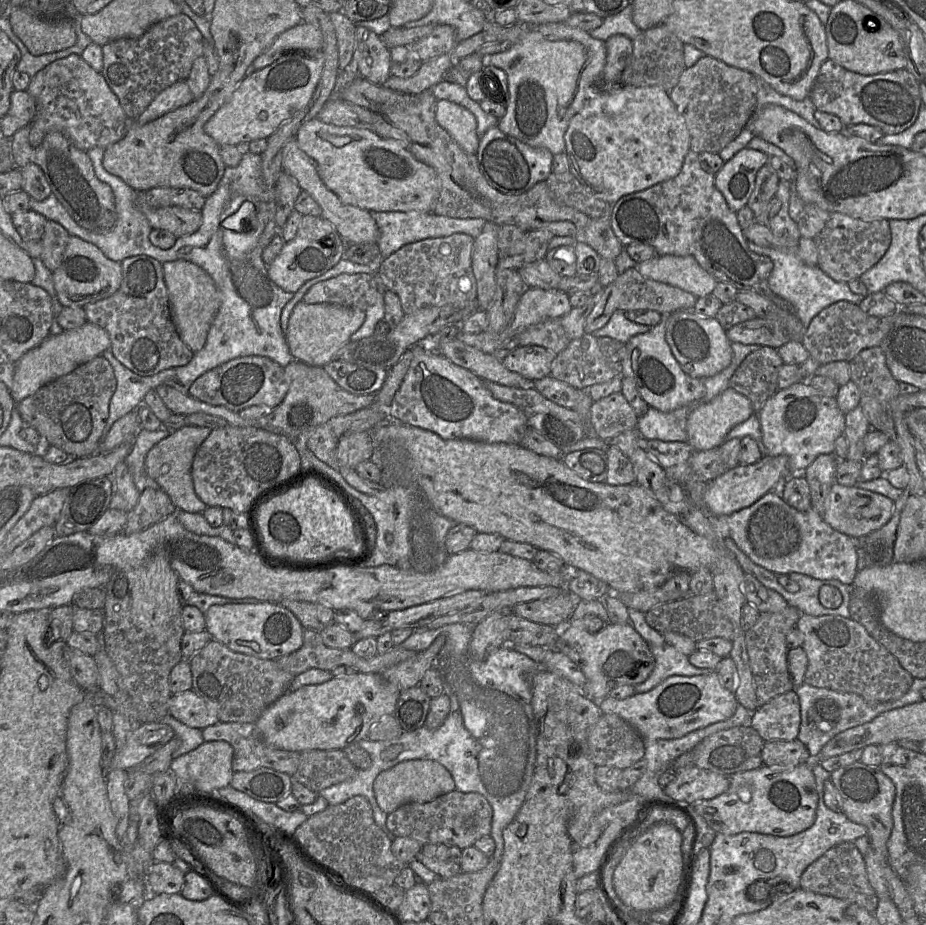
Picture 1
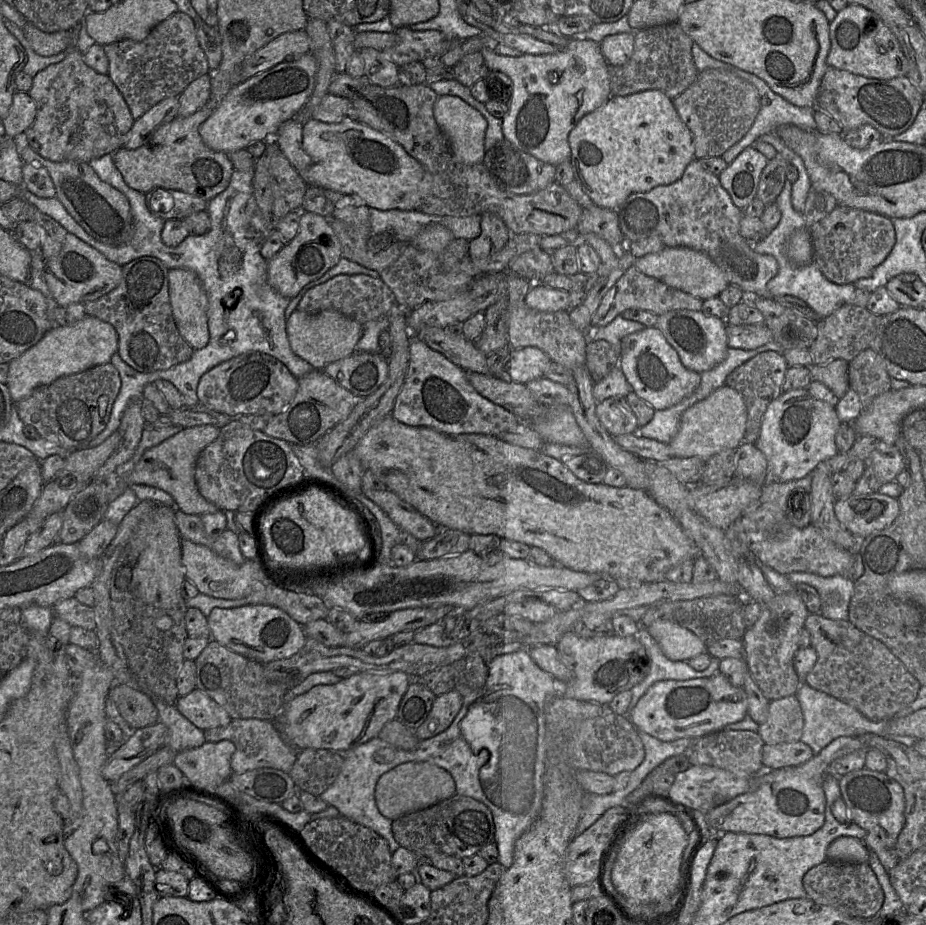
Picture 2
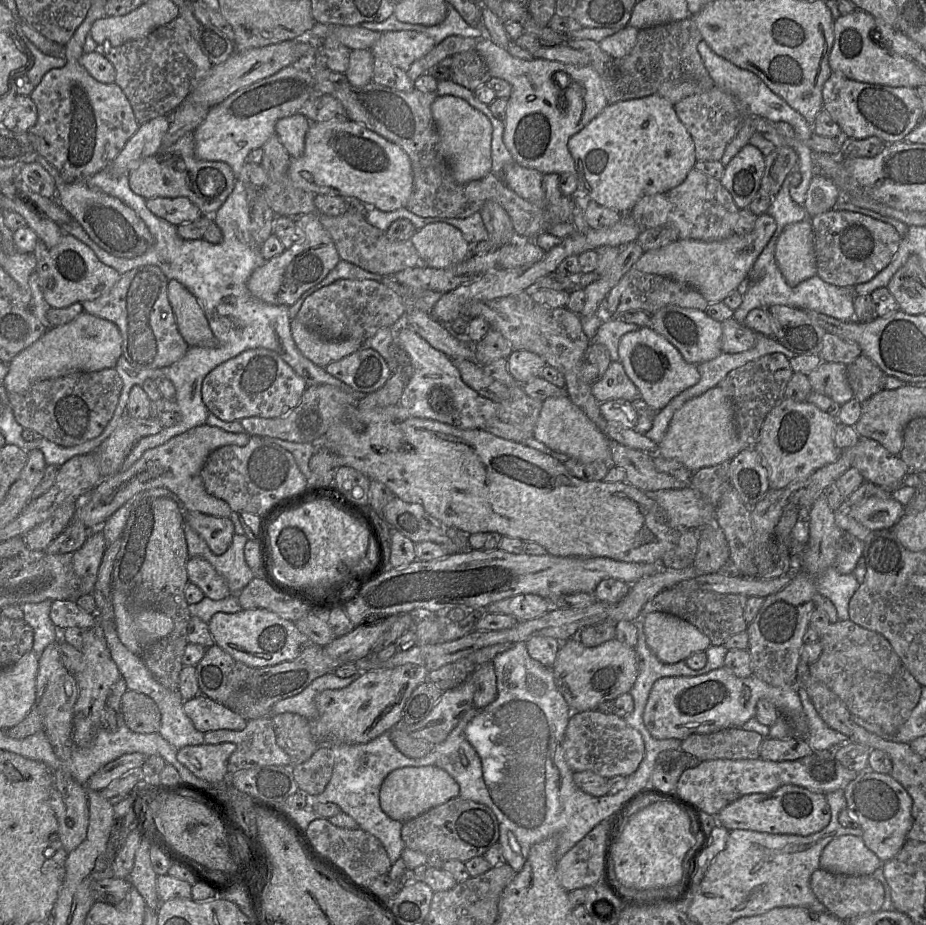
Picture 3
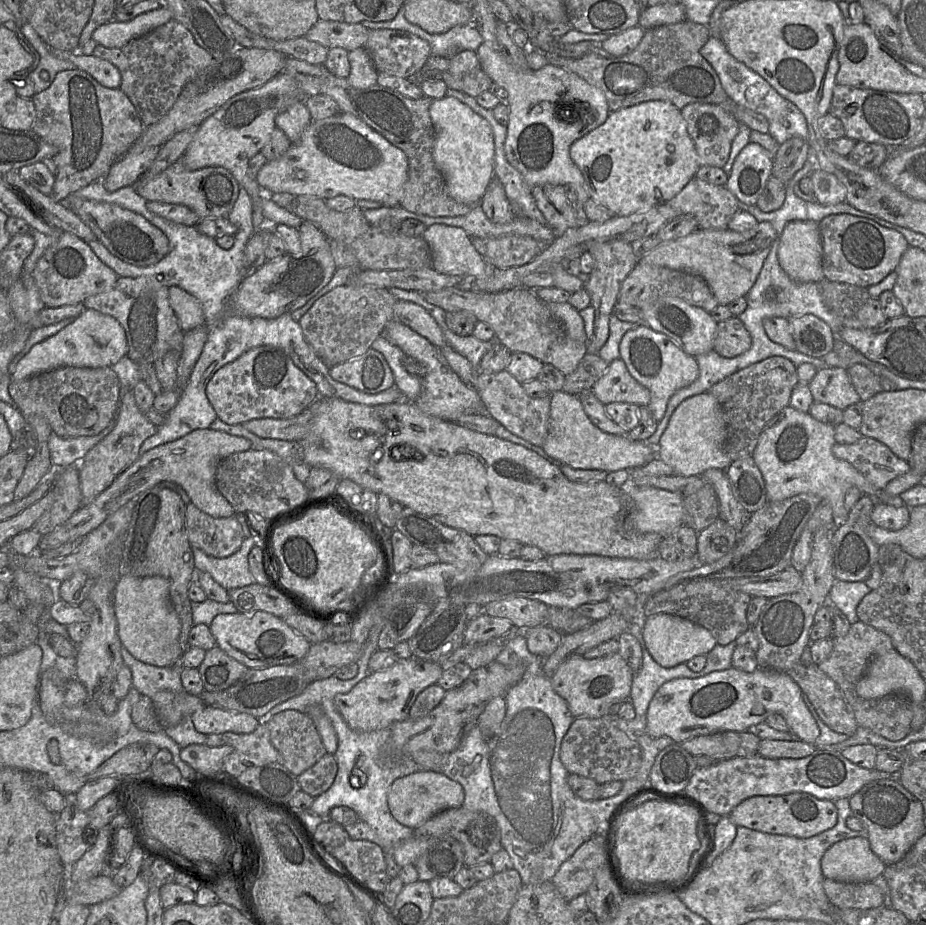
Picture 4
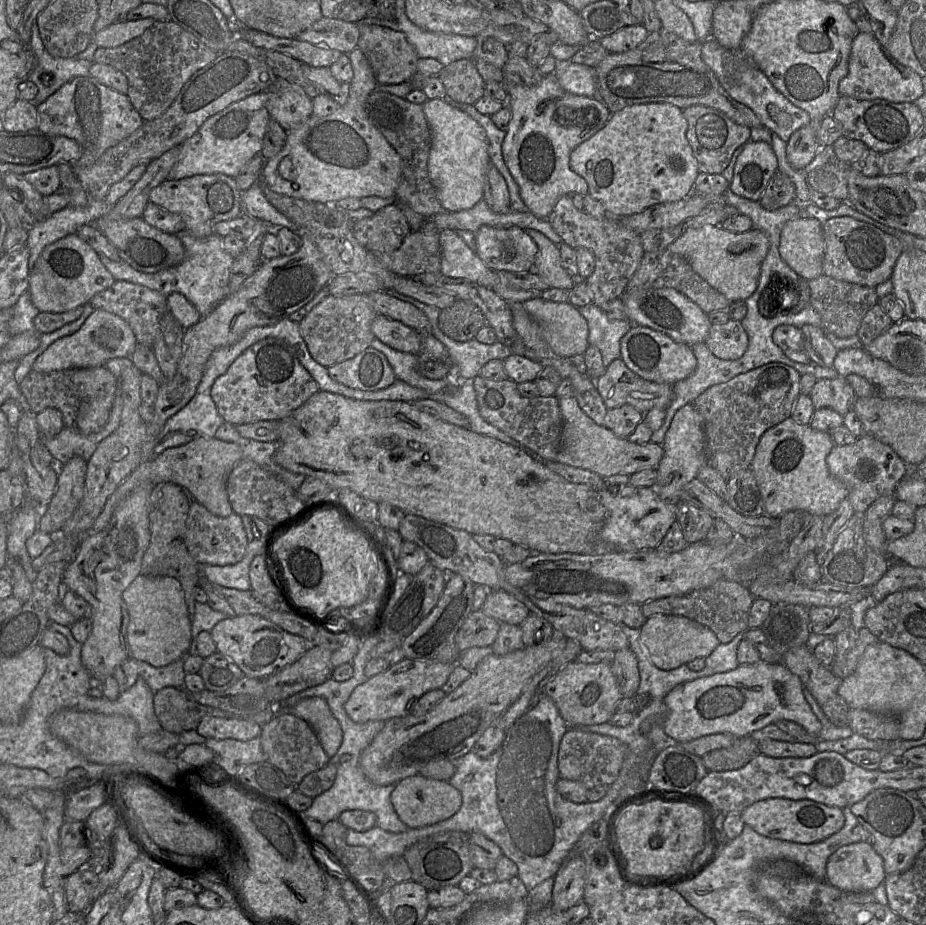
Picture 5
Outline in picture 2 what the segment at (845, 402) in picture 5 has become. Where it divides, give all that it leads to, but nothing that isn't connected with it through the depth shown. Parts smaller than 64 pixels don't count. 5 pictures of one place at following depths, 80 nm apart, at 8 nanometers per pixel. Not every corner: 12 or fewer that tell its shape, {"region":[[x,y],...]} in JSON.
{"region":[[849,362],[810,366],[812,381],[841,399],[849,390]]}

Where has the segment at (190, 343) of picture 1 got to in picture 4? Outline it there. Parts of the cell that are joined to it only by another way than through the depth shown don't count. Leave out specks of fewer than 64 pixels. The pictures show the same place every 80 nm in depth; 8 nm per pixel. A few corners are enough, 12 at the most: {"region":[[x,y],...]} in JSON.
{"region":[[178,286],[170,305],[184,333],[204,325],[202,305]]}

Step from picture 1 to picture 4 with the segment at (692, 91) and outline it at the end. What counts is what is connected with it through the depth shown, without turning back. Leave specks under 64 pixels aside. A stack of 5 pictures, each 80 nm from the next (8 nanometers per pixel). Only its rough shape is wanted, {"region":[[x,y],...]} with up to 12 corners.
{"region":[[715,104],[680,110],[699,165],[723,168],[739,122]]}

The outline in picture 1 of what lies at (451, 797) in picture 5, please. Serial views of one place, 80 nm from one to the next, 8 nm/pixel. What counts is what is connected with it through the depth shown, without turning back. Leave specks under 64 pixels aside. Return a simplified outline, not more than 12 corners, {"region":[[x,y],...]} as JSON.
{"region":[[431,759],[380,772],[373,789],[389,814],[454,791],[451,773]]}

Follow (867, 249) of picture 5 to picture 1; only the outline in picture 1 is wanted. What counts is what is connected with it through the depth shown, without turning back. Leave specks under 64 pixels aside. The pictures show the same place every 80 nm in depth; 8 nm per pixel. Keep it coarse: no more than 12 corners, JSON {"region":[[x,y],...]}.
{"region":[[830,213],[818,267],[848,283],[891,243],[889,220]]}

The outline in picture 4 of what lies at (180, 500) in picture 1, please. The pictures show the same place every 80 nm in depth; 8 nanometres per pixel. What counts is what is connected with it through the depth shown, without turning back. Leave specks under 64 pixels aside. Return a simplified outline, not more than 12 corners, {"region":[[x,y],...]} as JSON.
{"region":[[208,428],[148,450],[37,551],[80,541],[163,482],[214,518],[236,512],[216,487],[224,458],[250,448]]}

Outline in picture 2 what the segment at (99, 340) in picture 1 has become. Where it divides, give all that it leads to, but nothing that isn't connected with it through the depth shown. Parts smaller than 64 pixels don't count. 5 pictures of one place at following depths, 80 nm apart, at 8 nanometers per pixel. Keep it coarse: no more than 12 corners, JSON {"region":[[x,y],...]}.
{"region":[[93,316],[53,326],[9,363],[14,403],[111,362],[118,334]]}

